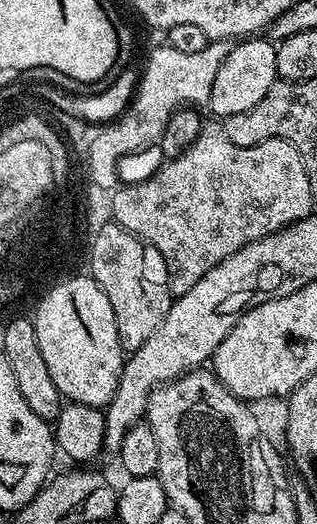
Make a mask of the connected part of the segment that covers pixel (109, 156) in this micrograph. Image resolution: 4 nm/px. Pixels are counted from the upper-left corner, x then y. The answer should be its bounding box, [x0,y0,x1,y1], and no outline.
[86,40,233,190]

